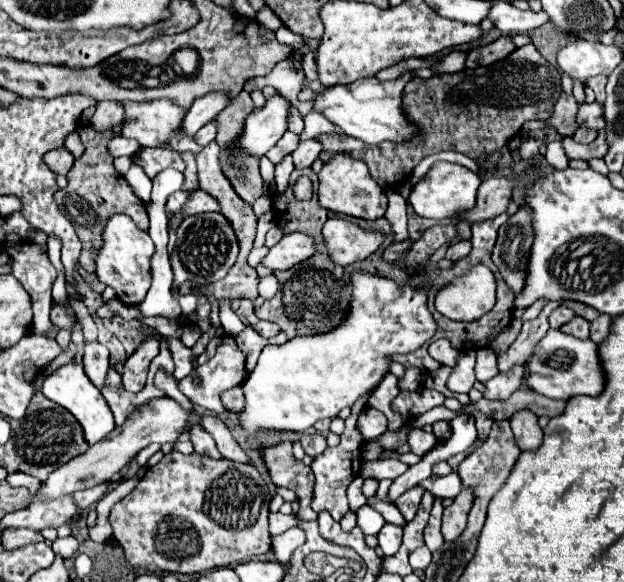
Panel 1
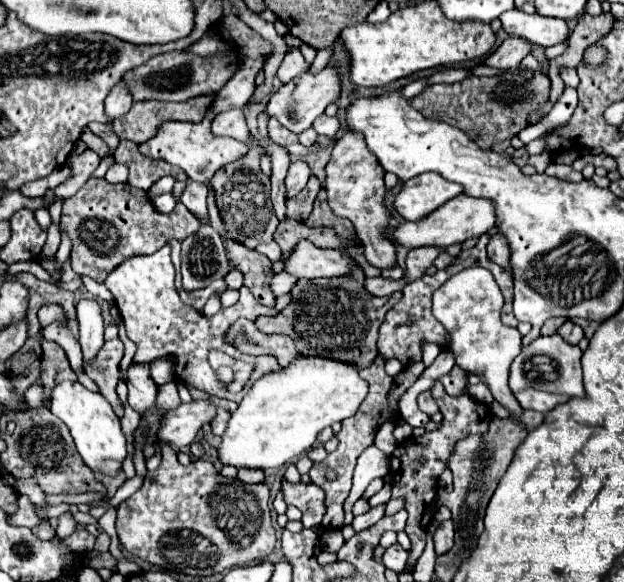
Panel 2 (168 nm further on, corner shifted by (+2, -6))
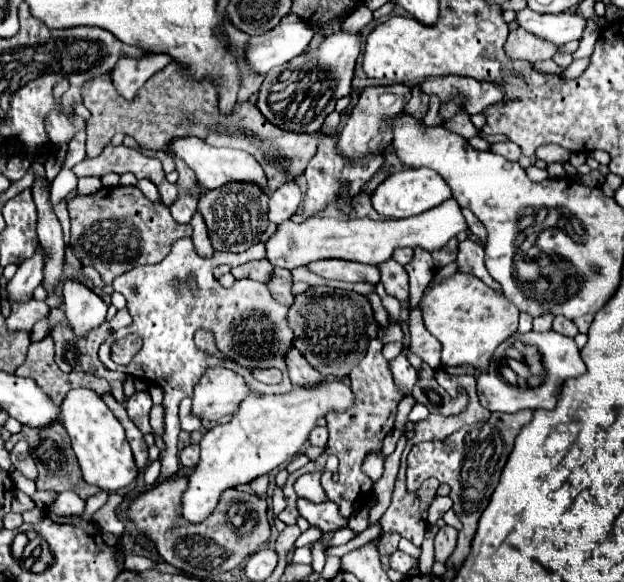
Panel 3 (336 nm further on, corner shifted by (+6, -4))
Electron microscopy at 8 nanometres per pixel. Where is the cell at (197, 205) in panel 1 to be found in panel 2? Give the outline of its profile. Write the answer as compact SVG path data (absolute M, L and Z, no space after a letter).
M94 178L88 180L72 198L64 200L60 226L62 232L68 232L72 238L72 270L102 284L110 270L126 258L154 254L172 238L182 240L196 234L200 220L184 204L176 204L170 214L160 214L154 210L154 204L144 190L132 188L130 184L110 184Z

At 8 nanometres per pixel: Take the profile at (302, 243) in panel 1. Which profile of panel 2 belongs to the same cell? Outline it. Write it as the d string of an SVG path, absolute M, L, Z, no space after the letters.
M310 240L296 244L294 254L286 262L286 272L298 278L336 278L350 274L358 264L338 250L324 250Z

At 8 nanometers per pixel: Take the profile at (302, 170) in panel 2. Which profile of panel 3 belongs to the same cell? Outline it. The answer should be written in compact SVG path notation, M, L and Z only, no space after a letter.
M296 180L284 182L280 188L276 188L270 196L270 206L268 206L268 218L274 224L280 224L282 220L288 220L296 214L298 204L302 200L300 188Z

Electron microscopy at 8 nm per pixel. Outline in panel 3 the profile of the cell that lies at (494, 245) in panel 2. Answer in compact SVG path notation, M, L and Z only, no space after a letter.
M462 210L462 212L464 212L464 218L466 218L466 222L468 222L470 232L472 232L474 236L478 236L478 244L480 244L482 248L486 248L486 228L484 228L484 224L482 224L470 210Z

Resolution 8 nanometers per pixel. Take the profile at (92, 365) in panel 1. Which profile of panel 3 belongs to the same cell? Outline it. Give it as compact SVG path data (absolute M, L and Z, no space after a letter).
M76 280L64 282L64 312L78 338L86 338L106 318L108 306Z

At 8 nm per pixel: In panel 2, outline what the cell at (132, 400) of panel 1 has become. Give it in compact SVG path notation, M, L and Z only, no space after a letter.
M120 338L106 340L102 350L96 354L94 362L84 362L82 368L84 372L100 386L102 396L112 404L114 412L118 416L124 414L124 406L116 394L116 384L118 384L118 366L124 356L124 342Z

